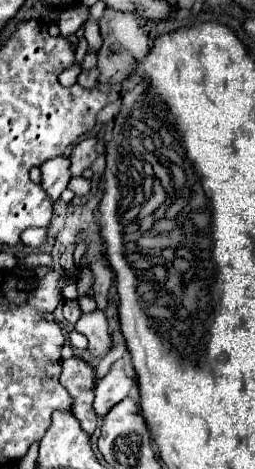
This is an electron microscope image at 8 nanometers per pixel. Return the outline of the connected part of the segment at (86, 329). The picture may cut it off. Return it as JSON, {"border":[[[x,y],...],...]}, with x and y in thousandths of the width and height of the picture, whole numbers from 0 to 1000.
{"border":[[[392,659],[361,667],[329,667],[298,689],[298,706],[337,714],[345,748],[361,761],[408,761],[439,744],[439,727],[424,714],[424,689]]]}

